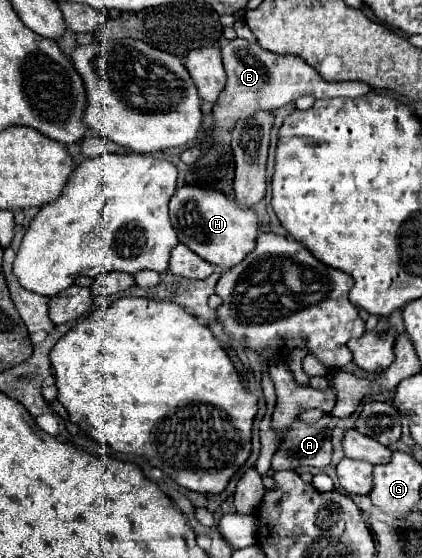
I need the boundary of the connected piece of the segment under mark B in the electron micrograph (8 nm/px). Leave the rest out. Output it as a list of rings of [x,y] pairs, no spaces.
[[[235,38],[223,46],[223,64],[227,72],[227,86],[221,92],[213,108],[213,124],[205,132],[215,140],[223,132],[233,130],[237,120],[253,116],[257,110],[277,110],[289,102],[295,102],[301,96],[315,98],[335,98],[335,96],[365,96],[371,92],[371,86],[363,82],[327,82],[311,68],[305,60],[297,56],[279,56],[269,50],[263,50],[259,44]]]

